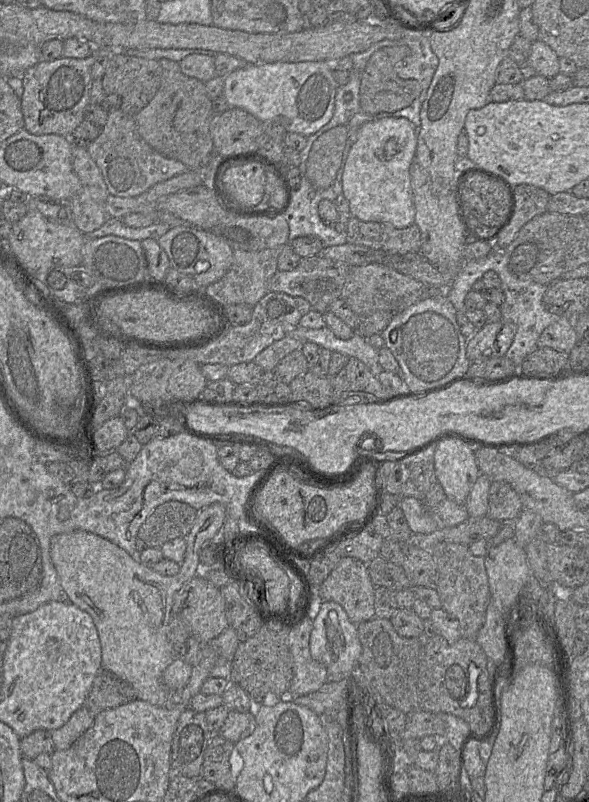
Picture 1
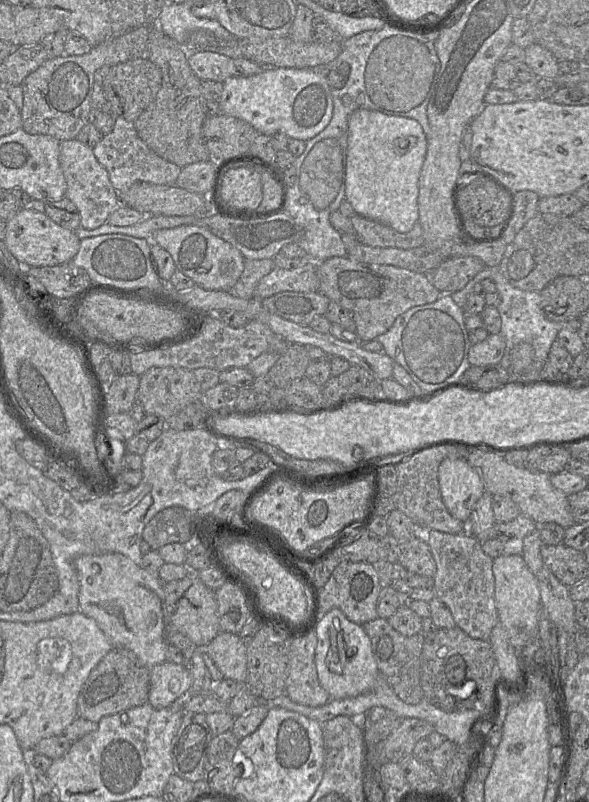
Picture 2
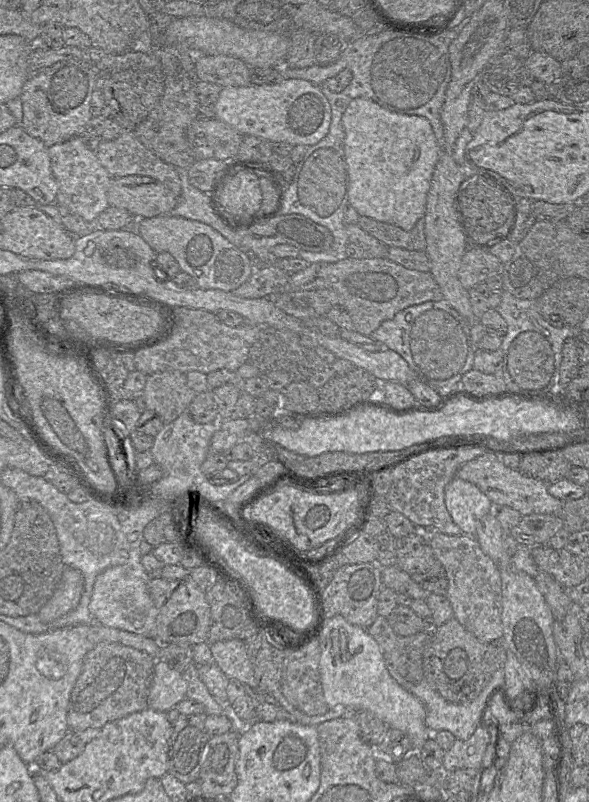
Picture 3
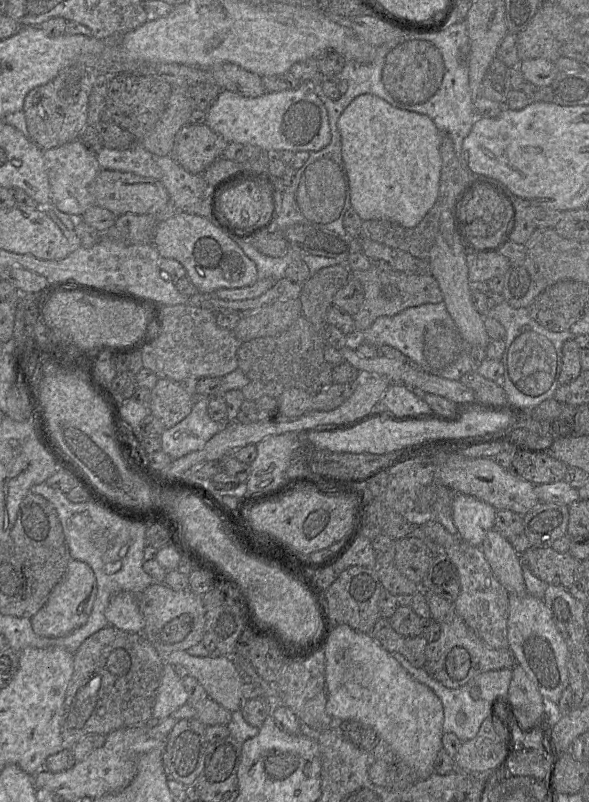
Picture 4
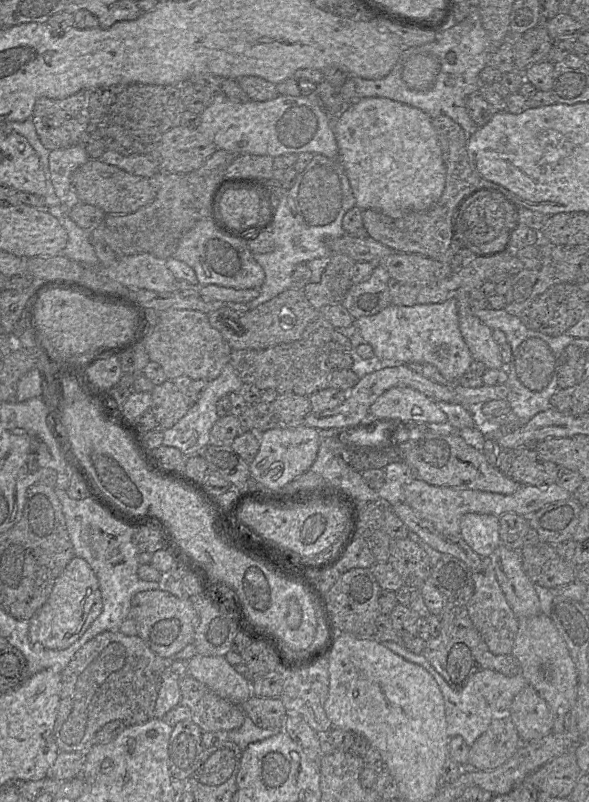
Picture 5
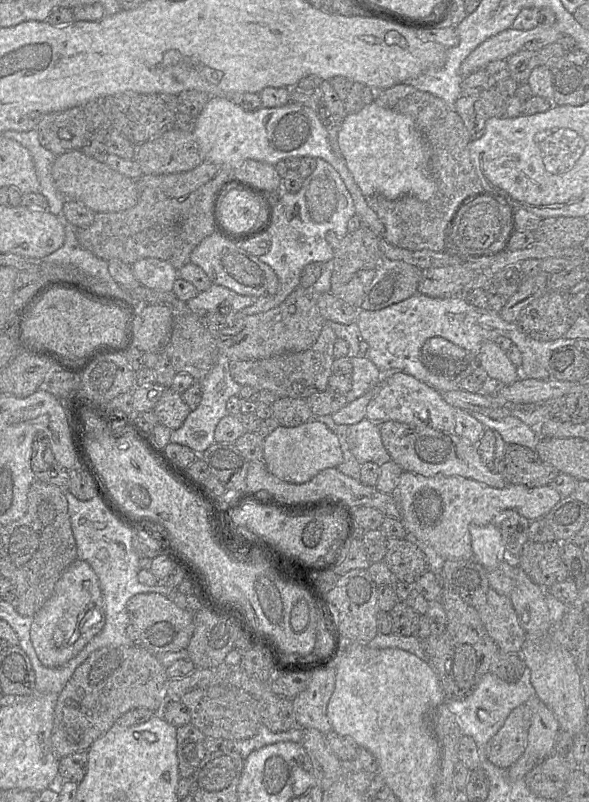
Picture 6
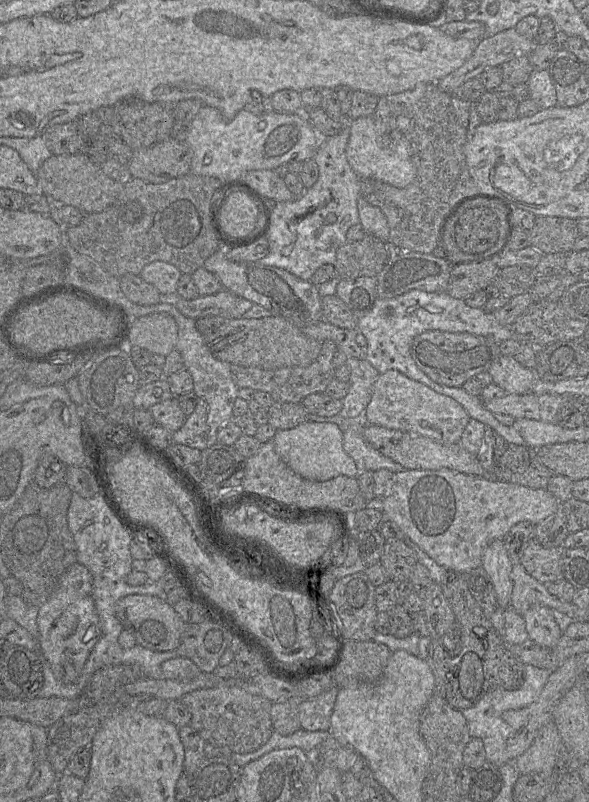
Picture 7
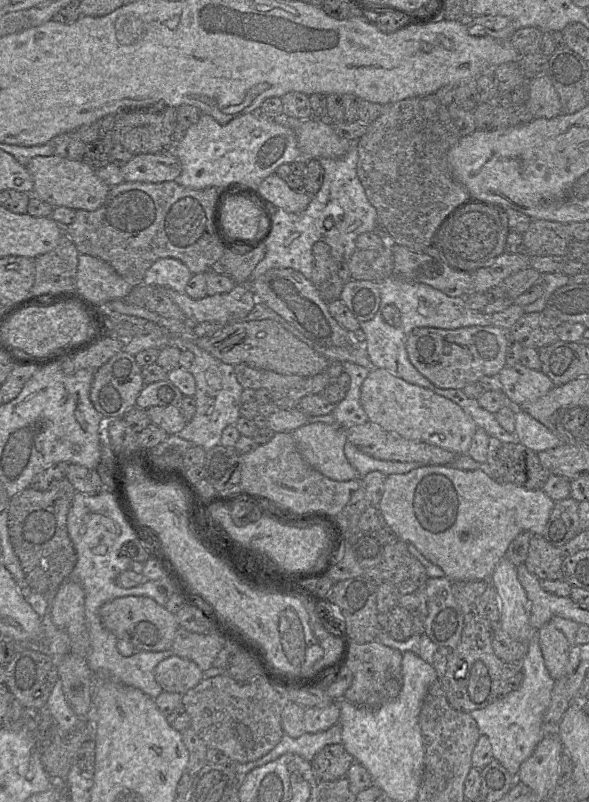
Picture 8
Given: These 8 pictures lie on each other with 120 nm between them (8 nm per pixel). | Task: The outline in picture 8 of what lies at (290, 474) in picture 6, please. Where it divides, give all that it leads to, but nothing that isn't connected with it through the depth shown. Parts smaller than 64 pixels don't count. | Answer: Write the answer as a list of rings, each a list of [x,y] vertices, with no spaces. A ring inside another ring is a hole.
[[[316,422],[307,423],[292,432],[305,461],[324,476],[336,481],[362,478],[346,458],[345,428],[338,424]]]

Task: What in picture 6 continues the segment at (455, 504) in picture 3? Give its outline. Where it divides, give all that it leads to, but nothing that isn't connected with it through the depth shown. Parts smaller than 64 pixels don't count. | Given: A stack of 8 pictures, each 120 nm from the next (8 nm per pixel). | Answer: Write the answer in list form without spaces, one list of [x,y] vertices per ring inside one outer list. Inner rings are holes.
[[[471,524],[469,533],[473,559],[486,570],[494,570],[508,558],[498,526]]]

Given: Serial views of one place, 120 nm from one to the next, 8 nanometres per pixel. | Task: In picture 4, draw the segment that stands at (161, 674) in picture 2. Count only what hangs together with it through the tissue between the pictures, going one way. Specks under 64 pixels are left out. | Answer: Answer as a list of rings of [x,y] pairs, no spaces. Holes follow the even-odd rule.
[[[164,664],[152,710],[153,721],[162,721],[169,717],[186,702],[187,692],[182,680],[175,674],[173,665]]]

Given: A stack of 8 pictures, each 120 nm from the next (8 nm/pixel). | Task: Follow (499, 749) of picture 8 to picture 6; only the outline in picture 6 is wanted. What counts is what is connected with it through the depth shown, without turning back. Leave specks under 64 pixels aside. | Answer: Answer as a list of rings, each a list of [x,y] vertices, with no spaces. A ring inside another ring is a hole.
[[[525,667],[521,678],[514,683],[505,682],[495,674],[487,673],[482,676],[476,690],[468,698],[446,701],[450,711],[456,717],[462,734],[473,738],[482,757],[487,742],[499,731],[510,712],[535,695],[530,677],[530,670],[527,667]]]

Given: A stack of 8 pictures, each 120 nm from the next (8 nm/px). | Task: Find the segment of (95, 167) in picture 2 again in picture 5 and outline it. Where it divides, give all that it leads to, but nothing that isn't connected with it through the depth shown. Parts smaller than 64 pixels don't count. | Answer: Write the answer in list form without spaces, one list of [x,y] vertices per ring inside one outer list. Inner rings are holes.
[[[80,144],[51,150],[49,153],[49,178],[62,206],[70,210],[80,201],[73,189],[73,172],[89,160],[89,156]]]

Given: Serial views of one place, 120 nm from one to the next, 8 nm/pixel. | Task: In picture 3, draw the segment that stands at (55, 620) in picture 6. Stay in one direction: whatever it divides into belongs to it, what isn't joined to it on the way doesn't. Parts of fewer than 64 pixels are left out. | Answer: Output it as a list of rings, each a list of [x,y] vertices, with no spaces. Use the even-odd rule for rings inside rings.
[[[64,567],[61,581],[52,597],[37,614],[43,623],[50,623],[70,611],[80,602],[84,590],[82,573],[72,567]]]

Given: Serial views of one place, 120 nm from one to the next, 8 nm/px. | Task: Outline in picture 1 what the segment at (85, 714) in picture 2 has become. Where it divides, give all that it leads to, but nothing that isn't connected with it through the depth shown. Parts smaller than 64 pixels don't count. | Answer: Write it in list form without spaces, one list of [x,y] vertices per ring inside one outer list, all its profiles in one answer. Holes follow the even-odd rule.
[[[100,670],[84,706],[96,716],[104,710],[121,706],[135,699],[137,699],[136,691],[130,683],[107,670]]]

